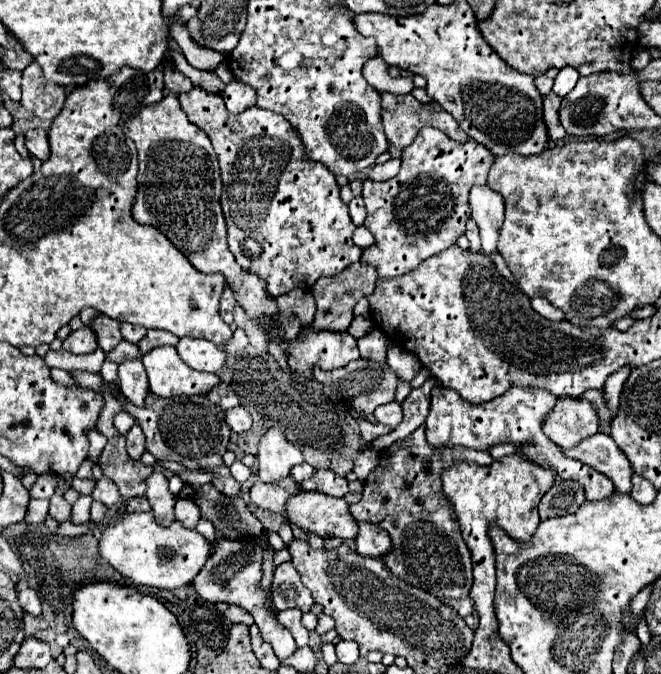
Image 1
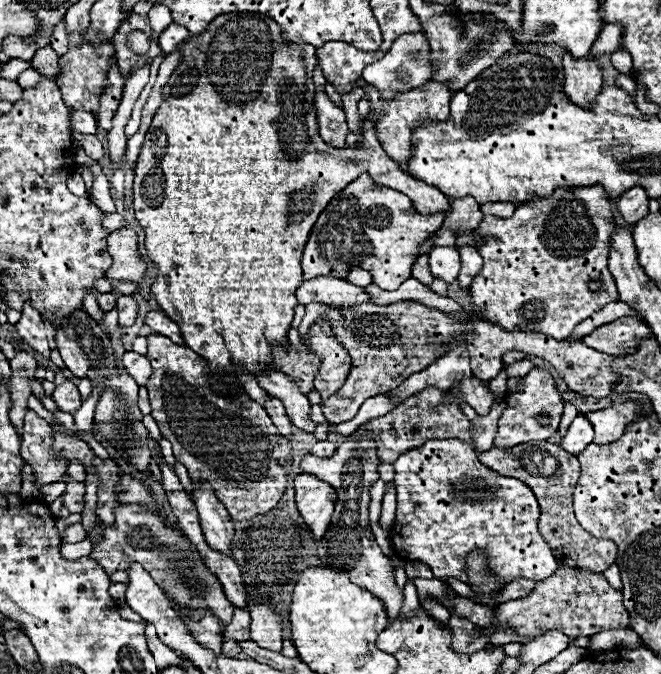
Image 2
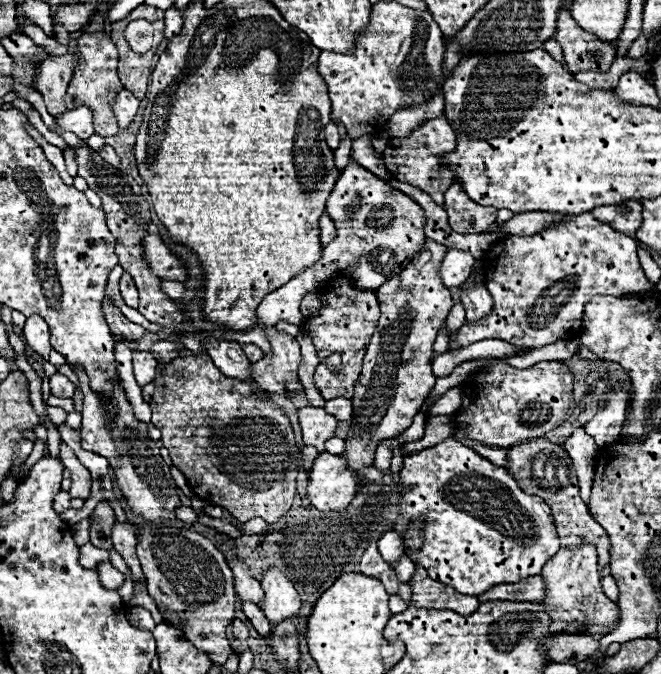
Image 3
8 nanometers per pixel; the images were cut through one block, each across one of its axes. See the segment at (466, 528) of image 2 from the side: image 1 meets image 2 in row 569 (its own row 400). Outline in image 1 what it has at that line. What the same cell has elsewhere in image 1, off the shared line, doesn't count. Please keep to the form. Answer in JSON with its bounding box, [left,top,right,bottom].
[424,386,614,500]

